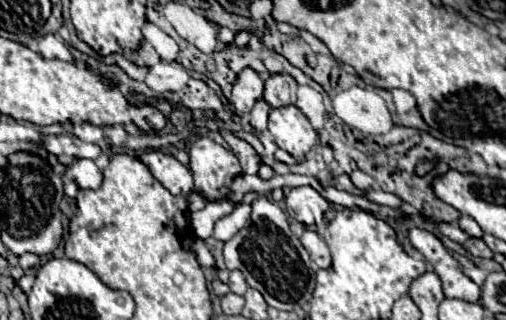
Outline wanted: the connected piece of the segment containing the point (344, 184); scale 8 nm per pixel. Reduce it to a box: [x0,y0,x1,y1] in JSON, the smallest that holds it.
[328,175,364,195]

